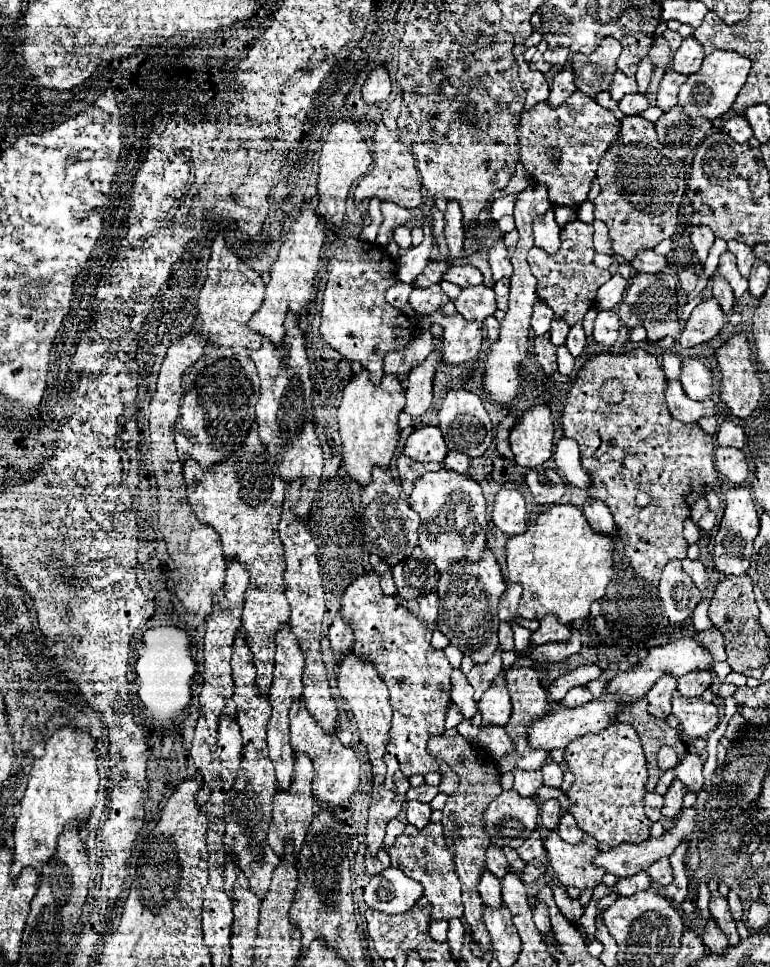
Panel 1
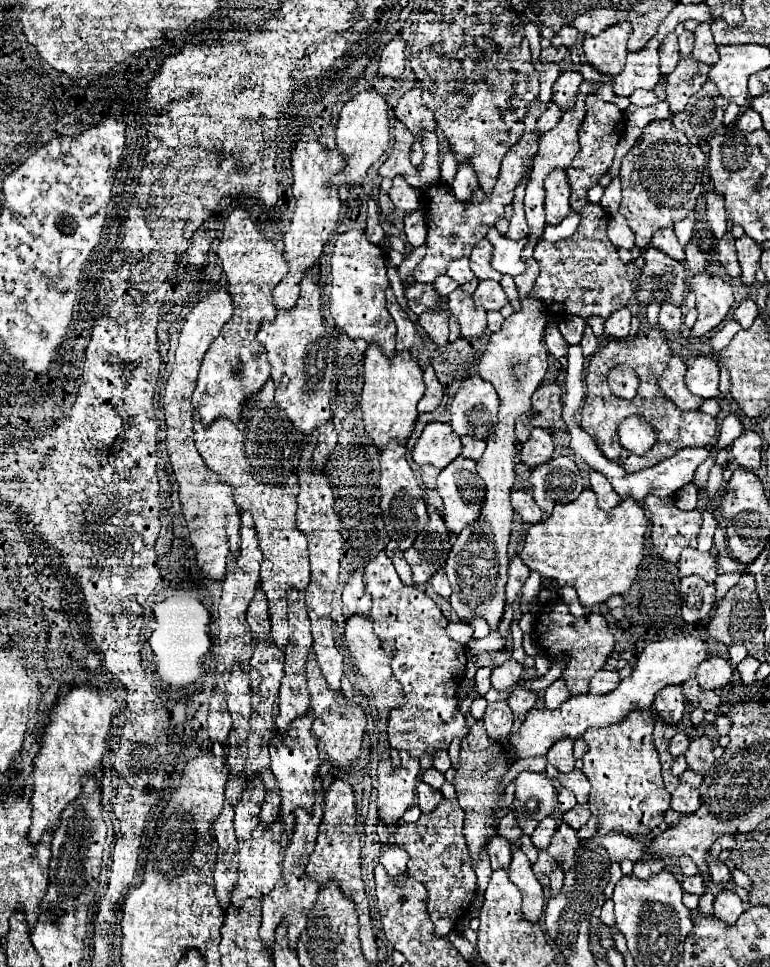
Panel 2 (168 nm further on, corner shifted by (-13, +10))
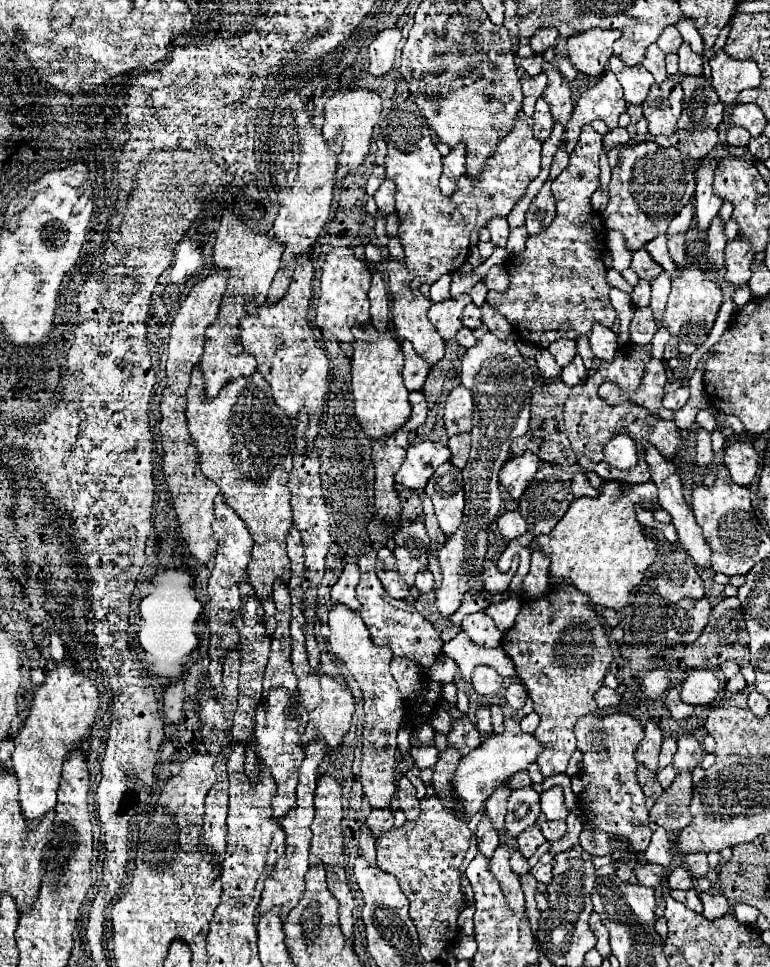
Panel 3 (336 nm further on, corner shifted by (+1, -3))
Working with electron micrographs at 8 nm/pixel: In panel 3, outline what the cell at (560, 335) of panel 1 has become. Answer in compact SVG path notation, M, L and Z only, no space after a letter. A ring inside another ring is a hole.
M558 339L558 341L554 341L554 343L548 347L548 351L552 353L552 357L556 359L556 363L558 363L560 367L570 365L570 363L572 363L572 357L578 353L576 341L570 341L570 339Z

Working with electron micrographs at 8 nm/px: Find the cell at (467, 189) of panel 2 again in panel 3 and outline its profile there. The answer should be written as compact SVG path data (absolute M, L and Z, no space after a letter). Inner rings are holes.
M456 145L450 149L446 157L442 157L442 175L440 189L444 195L450 195L456 189L458 179L466 173L466 149L464 145Z

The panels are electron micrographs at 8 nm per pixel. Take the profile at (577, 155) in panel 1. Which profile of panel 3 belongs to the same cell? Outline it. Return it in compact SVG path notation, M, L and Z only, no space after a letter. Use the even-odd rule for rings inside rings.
M584 125L568 167L556 177L556 185L552 185L552 195L556 199L554 221L542 235L530 235L520 255L506 259L504 267L510 277L508 291L488 291L486 295L486 303L504 315L522 339L542 349L562 337L576 339L588 335L596 321L604 327L612 327L616 321L616 311L608 297L610 285L604 279L606 231L600 214L596 215L590 205L590 197L598 189L600 179L600 153L602 135L590 125Z

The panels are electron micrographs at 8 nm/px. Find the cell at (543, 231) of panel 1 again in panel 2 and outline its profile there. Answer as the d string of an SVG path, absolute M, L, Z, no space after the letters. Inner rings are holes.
M554 170L546 178L546 222L548 224L560 224L562 218L570 212L568 196L570 186L566 180L564 170Z

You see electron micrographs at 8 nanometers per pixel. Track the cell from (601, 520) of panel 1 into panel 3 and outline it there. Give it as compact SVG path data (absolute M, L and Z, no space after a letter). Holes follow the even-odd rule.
M578 471L574 477L572 477L572 493L574 497L596 497L598 491L590 485L586 473Z

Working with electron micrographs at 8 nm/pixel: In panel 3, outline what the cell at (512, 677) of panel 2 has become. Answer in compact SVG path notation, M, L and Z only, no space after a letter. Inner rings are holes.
M480 665L472 673L472 685L480 695L496 695L502 687L502 677L494 669Z

